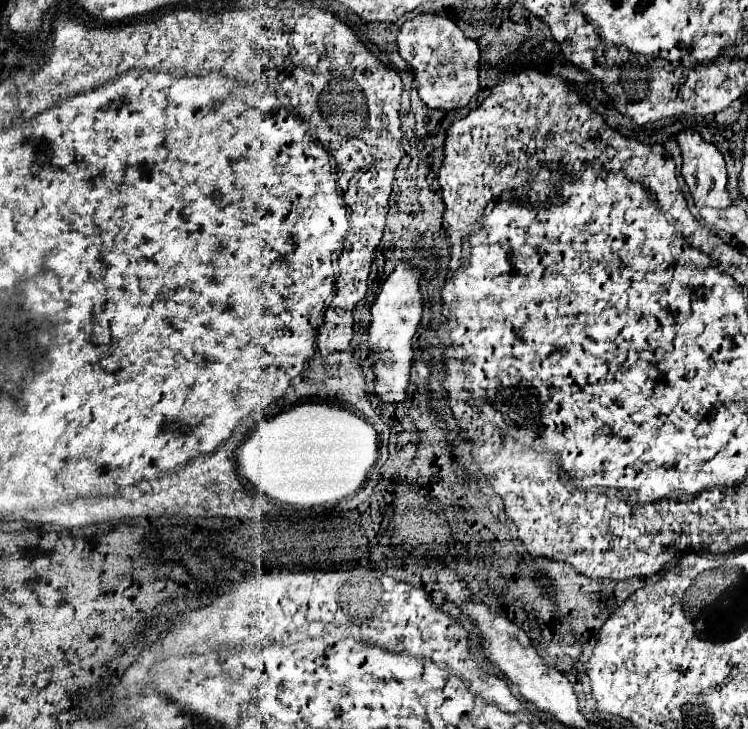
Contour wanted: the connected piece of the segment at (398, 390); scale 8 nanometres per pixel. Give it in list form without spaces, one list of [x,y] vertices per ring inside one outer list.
[[[399,262],[395,272],[385,280],[381,294],[371,306],[371,324],[369,324],[369,356],[367,360],[373,364],[375,372],[375,386],[373,394],[379,396],[383,402],[399,406],[407,398],[407,384],[409,384],[409,370],[413,360],[413,348],[411,338],[417,332],[417,326],[421,322],[423,312],[423,300],[419,294],[419,274],[407,268],[405,262]]]

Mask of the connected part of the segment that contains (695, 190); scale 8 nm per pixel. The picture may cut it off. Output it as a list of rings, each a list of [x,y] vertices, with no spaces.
[[[685,128],[677,134],[677,142],[681,148],[681,158],[683,158],[683,168],[681,168],[681,176],[687,182],[693,200],[698,208],[705,206],[715,208],[727,208],[731,206],[731,198],[727,194],[727,172],[725,172],[725,160],[723,154],[709,142],[705,142],[701,138],[699,132]]]

